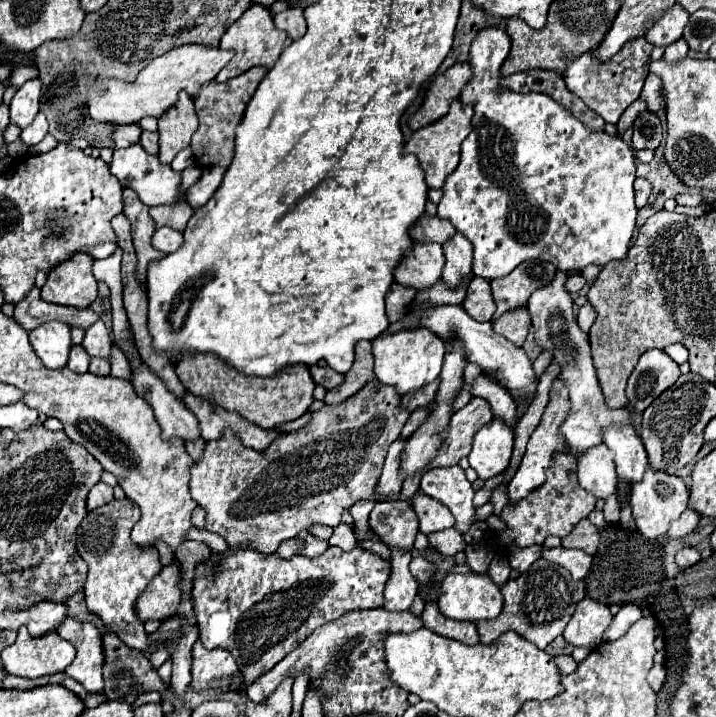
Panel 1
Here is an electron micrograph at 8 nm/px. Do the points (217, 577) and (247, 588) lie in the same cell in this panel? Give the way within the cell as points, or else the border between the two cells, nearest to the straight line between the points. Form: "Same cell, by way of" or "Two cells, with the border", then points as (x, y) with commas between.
Same cell, by way of (225, 576), (240, 574)

